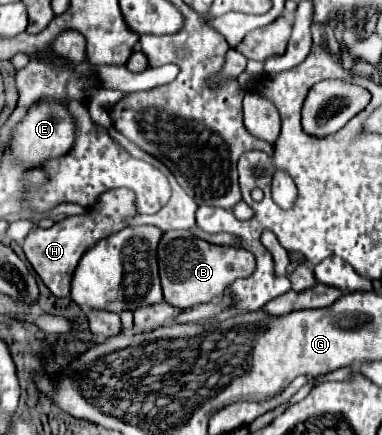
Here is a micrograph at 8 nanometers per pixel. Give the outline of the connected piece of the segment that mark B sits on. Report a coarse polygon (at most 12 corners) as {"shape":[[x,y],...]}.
{"shape":[[160,240],[164,300],[186,310],[220,298],[256,270],[250,250]]}

